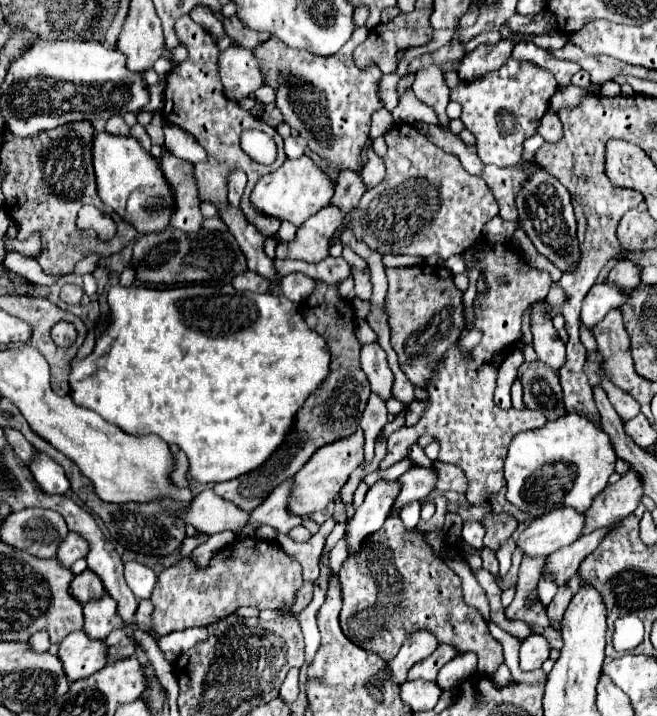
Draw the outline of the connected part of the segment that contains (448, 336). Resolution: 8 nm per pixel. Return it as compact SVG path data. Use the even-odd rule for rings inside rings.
M420 264L412 268L386 268L386 276L388 276L388 294L384 308L388 314L392 348L398 354L402 372L416 388L422 388L428 384L430 372L436 368L438 360L462 334L462 294L452 284L452 274L444 266Z

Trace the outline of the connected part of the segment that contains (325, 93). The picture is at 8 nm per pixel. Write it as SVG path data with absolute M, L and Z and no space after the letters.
M366 26L356 28L350 42L346 42L346 46L340 52L326 58L318 54L310 54L308 50L290 48L284 42L280 42L280 38L276 36L270 36L264 44L260 44L254 50L254 56L260 62L260 70L264 70L264 84L276 90L276 108L282 112L284 122L306 138L306 144L312 152L316 152L328 164L338 166L340 170L356 170L356 172L362 170L364 166L362 150L370 142L368 132L372 124L372 114L384 106L380 98L382 72L376 66L368 66L368 70L358 70L352 60L352 52L366 38L368 38L368 28Z

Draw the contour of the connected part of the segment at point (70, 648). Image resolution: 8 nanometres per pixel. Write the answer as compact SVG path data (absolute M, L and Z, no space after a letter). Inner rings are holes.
M78 630L62 640L58 648L58 658L64 666L64 674L68 674L68 682L76 682L80 678L88 678L106 666L104 642L88 640L88 636Z

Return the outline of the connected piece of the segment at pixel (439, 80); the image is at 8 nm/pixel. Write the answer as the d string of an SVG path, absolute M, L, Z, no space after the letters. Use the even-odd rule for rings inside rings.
M428 66L428 68L416 70L412 92L416 94L416 98L420 102L434 108L442 126L448 126L450 118L446 116L446 106L450 102L450 88L446 86L444 74L438 66Z

